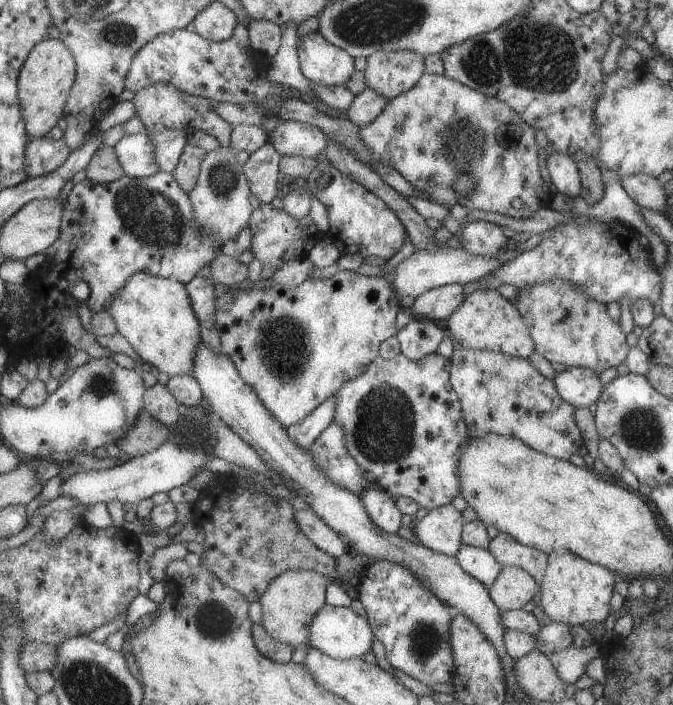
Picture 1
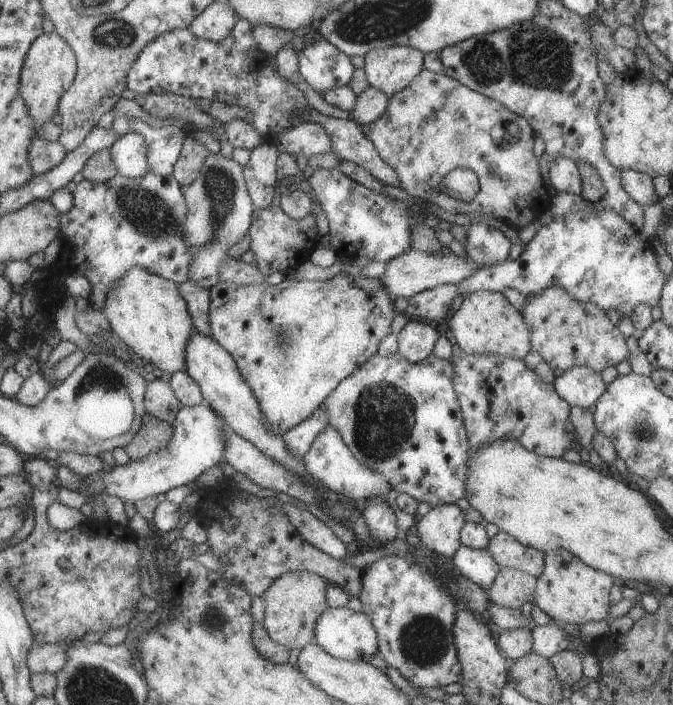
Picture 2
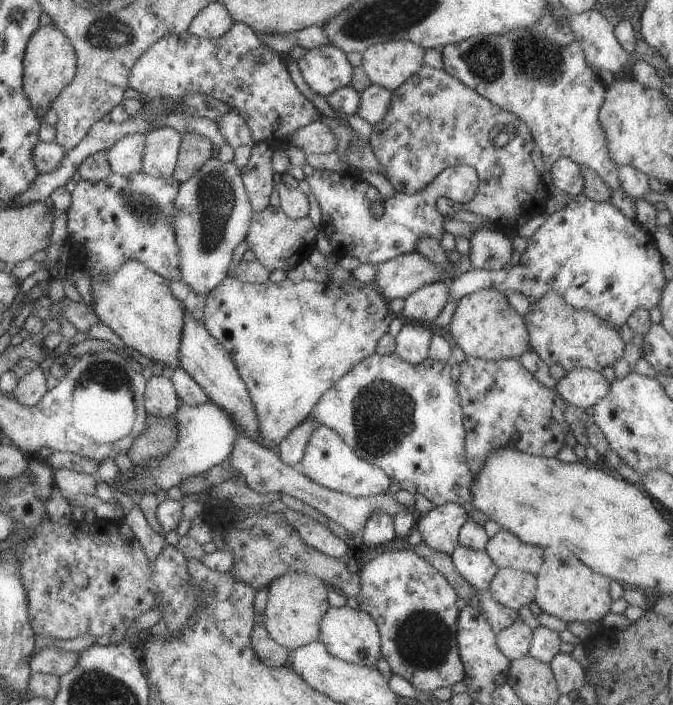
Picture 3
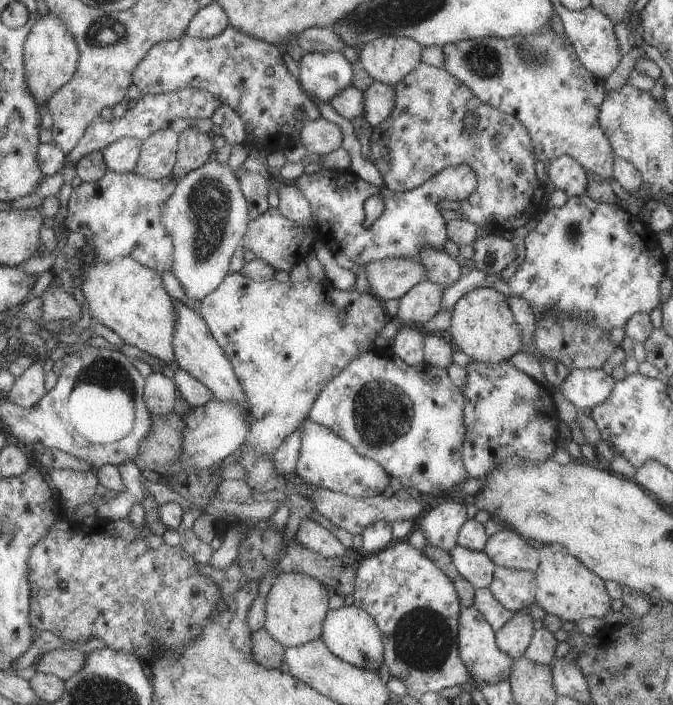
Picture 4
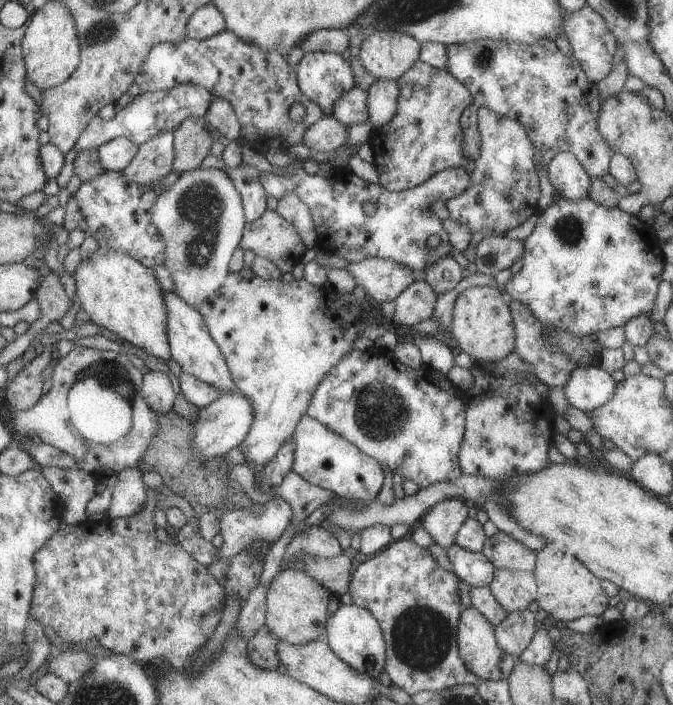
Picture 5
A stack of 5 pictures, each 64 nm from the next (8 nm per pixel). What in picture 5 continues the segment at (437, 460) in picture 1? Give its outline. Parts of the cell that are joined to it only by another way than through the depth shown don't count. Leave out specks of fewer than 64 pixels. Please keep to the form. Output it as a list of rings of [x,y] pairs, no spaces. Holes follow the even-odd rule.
[[[351,350],[337,360],[333,370],[315,386],[306,414],[355,444],[359,452],[373,458],[379,465],[387,466],[392,474],[412,480],[418,488],[425,488],[433,482],[453,480],[462,474],[458,451],[464,434],[464,411],[463,393],[447,382],[445,374],[433,372],[426,366],[413,370],[383,354],[374,354],[373,350]]]

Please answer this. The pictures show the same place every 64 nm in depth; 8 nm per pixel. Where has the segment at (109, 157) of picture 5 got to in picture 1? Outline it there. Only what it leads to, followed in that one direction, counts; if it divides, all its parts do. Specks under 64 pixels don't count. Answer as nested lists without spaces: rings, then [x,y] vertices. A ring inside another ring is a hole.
[[[145,132],[124,135],[113,146],[113,152],[125,176],[137,179],[152,176],[158,172],[153,158],[153,142],[147,138]]]

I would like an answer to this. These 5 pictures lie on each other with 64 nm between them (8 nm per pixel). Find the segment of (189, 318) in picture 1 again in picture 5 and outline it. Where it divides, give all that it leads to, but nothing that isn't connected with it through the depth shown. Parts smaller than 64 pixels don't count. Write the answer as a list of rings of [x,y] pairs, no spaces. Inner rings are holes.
[[[97,248],[86,260],[79,260],[71,276],[75,281],[75,297],[79,301],[79,308],[87,314],[90,322],[117,335],[124,344],[133,344],[165,363],[171,359],[165,334],[165,304],[161,296],[162,289],[153,276],[153,269],[142,266],[121,250]]]

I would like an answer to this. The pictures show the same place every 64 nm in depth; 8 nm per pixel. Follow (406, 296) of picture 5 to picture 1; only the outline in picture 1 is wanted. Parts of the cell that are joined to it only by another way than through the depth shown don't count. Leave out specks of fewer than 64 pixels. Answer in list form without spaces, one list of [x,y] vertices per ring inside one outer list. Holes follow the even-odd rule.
[[[459,284],[433,288],[415,297],[413,304],[406,311],[417,319],[435,320],[435,322],[447,320],[463,302],[463,296],[465,294]]]

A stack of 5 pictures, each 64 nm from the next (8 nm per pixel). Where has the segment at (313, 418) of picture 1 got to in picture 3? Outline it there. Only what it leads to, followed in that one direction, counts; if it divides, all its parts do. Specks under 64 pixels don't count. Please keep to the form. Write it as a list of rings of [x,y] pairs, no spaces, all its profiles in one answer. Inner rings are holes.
[[[306,419],[301,425],[291,430],[287,436],[274,448],[274,453],[285,464],[285,466],[295,466],[303,457],[307,438],[311,436],[311,432],[317,428],[318,424],[315,420]]]

